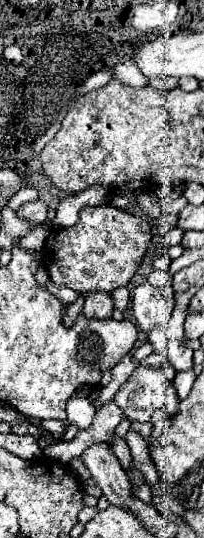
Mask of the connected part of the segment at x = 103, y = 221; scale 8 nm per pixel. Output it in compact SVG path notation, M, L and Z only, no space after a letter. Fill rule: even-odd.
M112 205L84 207L76 225L50 231L44 243L46 267L56 285L66 285L78 293L110 293L116 287L128 285L136 275L150 239L150 223L124 209L116 209Z

